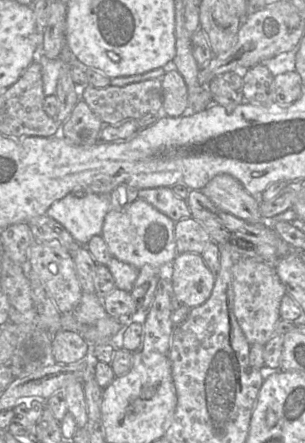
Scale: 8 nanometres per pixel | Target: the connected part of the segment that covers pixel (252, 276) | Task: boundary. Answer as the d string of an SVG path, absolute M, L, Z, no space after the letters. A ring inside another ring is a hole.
M245 257L236 260L232 267L233 311L238 325L248 343L264 346L275 334L275 326L281 319L280 303L286 294L275 268L261 259Z

